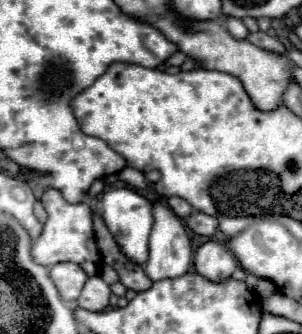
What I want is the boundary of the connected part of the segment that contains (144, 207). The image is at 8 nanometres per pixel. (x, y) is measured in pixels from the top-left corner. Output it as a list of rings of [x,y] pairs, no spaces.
[[[130,188],[108,190],[102,194],[100,202],[102,202],[102,218],[108,226],[108,230],[112,232],[112,236],[116,238],[124,256],[128,256],[130,260],[136,260],[136,264],[144,264],[148,258],[148,236],[150,236],[150,230],[154,224],[152,204]]]

